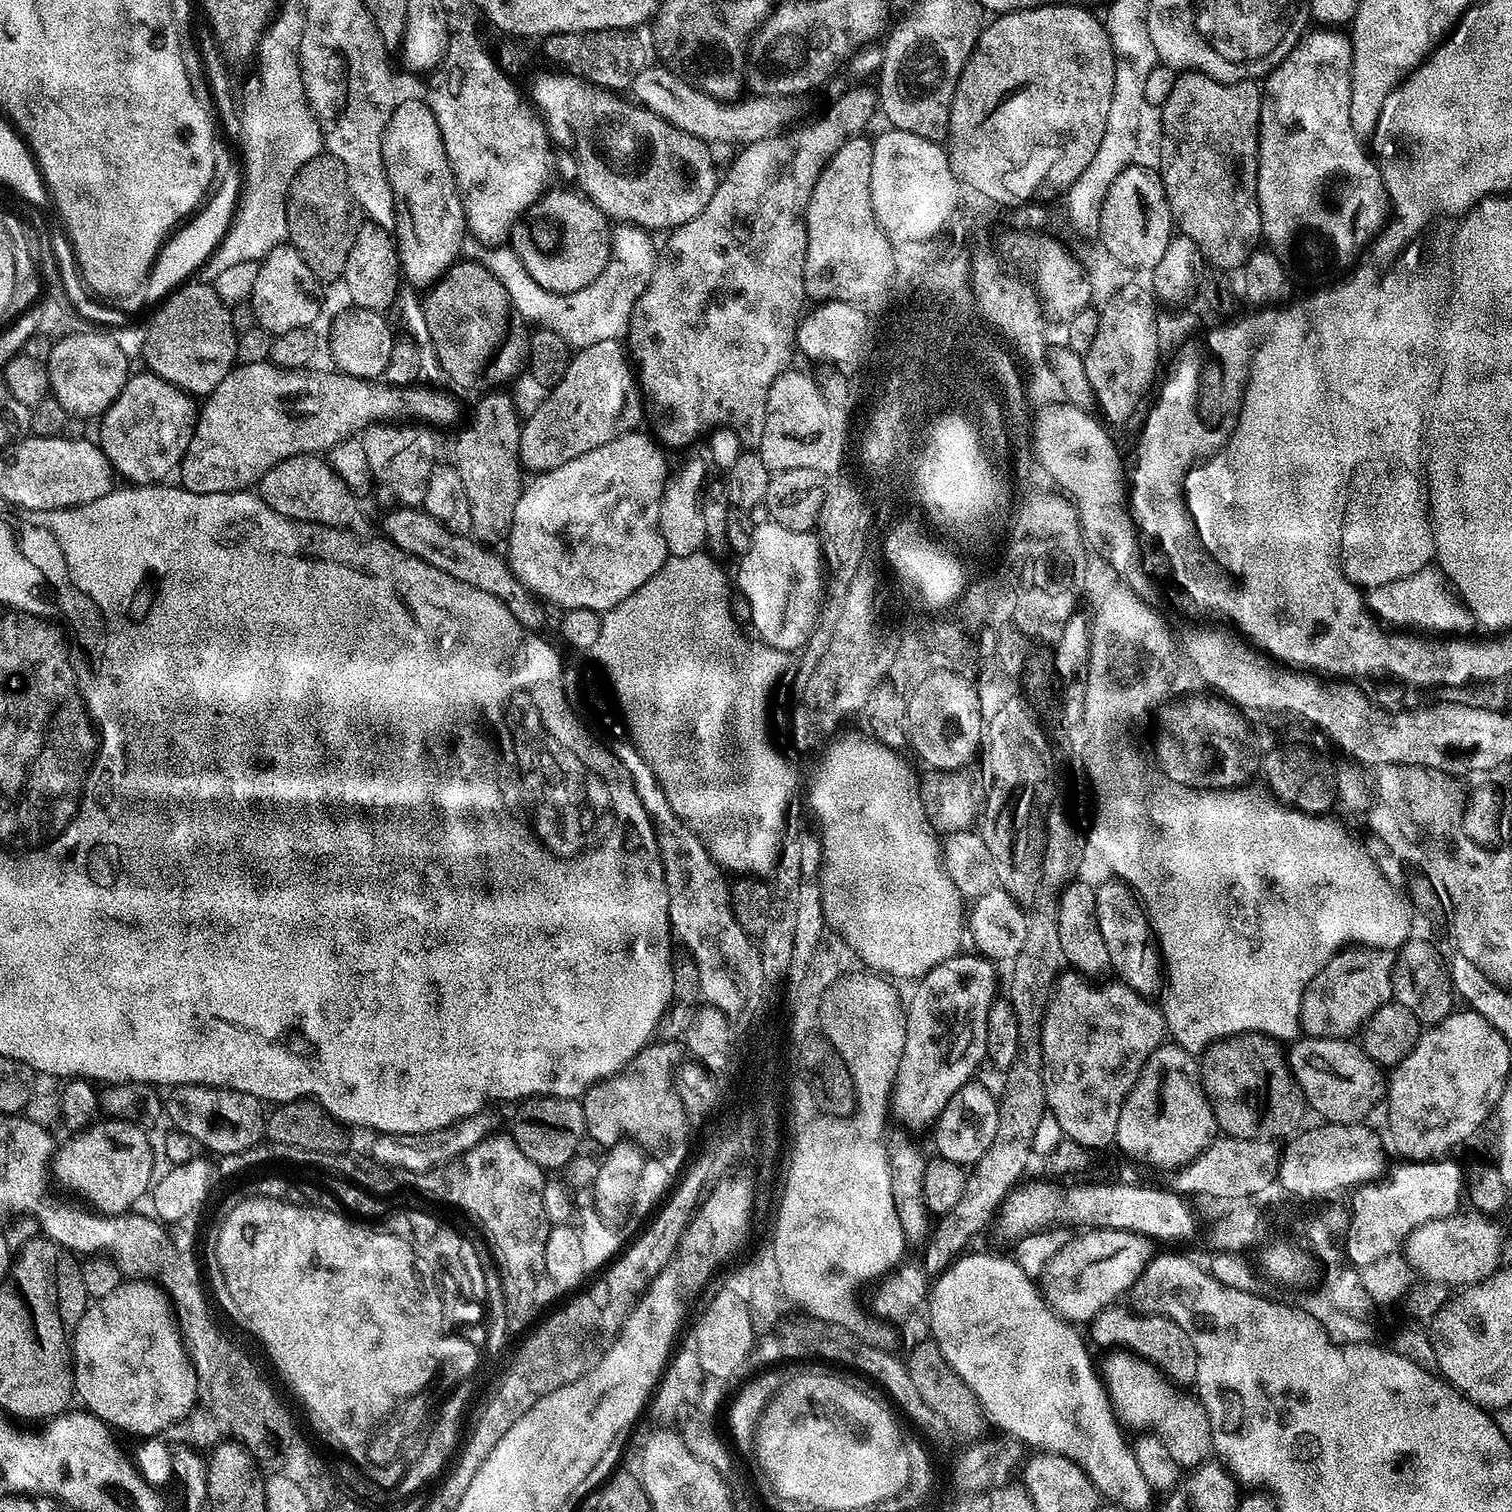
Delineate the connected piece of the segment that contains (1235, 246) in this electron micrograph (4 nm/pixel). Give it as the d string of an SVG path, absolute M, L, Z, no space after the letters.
M1180 72L1174 82L1174 90L1170 93L1170 98L1166 98L1166 102L1159 109L1160 128L1164 131L1164 137L1160 140L1158 171L1166 190L1166 202L1170 206L1173 225L1178 229L1179 235L1190 238L1190 242L1194 242L1197 253L1203 259L1205 256L1212 263L1209 265L1216 270L1243 269L1246 258L1250 258L1250 254L1257 251L1262 240L1260 207L1258 206L1258 162L1260 161L1260 112L1263 108L1265 107L1262 99L1262 88L1257 81L1243 80L1233 84L1223 84L1201 72Z

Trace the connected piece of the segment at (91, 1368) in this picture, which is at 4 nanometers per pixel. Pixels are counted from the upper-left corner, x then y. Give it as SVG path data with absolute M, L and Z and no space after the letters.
M128 1278L110 1294L89 1303L82 1318L75 1321L70 1336L72 1382L83 1407L102 1423L136 1438L156 1438L171 1424L182 1421L197 1405L196 1366L185 1345L170 1297L159 1283L144 1278Z

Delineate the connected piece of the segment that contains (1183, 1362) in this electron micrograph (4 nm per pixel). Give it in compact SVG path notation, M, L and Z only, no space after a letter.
M1113 1306L1103 1310L1091 1323L1093 1340L1105 1348L1120 1347L1151 1361L1173 1383L1180 1386L1190 1386L1196 1381L1198 1360L1193 1339L1186 1330L1165 1316L1155 1314L1135 1314L1129 1309L1118 1310Z

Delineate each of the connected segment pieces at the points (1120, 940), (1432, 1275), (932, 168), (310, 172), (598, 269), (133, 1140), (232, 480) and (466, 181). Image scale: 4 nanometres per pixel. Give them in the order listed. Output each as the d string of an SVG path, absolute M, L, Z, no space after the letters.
M1108 878L1104 885L1096 888L1096 913L1098 926L1102 930L1102 942L1110 954L1110 968L1117 972L1119 983L1128 985L1143 996L1151 996L1165 983L1162 961L1157 955L1158 945L1152 935L1148 913L1135 892L1119 878Z
M1468 1210L1465 1216L1453 1214L1418 1226L1404 1241L1402 1253L1417 1277L1425 1276L1433 1285L1467 1286L1493 1276L1501 1267L1504 1232L1491 1215Z
M889 127L880 137L872 140L872 161L870 162L870 202L884 232L892 232L892 236L900 236L900 240L924 240L924 236L932 236L944 220L948 220L948 212L952 212L952 204L962 204L962 185L960 179L948 161L948 153L943 143L918 138L918 134L910 134L906 130Z
M321 154L310 158L298 174L290 182L288 201L286 202L286 226L288 227L288 240L293 248L302 254L302 262L310 266L316 279L321 282L327 280L339 281L346 270L346 258L350 258L350 246L354 246L354 238L358 227L357 213L354 211L354 201L350 194L350 186L346 178L346 166L338 158Z
M551 192L542 200L548 209L529 226L528 245L519 253L537 289L566 295L590 286L602 274L609 258L610 224L583 195Z
M111 1118L93 1122L79 1129L73 1140L55 1149L50 1165L51 1175L68 1192L81 1196L93 1213L101 1216L123 1216L131 1213L140 1199L145 1199L152 1176L152 1144L143 1127Z
M271 362L236 364L199 409L196 429L178 469L182 487L194 494L252 490L270 469L278 466L278 462L286 462L286 458L295 456L327 453L338 442L359 437L371 424L400 421L448 424L456 412L455 402L446 393L435 392L432 388L397 386L376 380L360 380L339 370L315 372L314 369L312 366L280 368Z
M456 30L449 38L443 63L432 76L432 93L426 96L426 103L432 107L436 116L438 130L442 130L442 142L446 146L446 158L456 179L456 189L460 191L467 231L475 240L493 246L503 245L516 219L536 199L537 203L545 195L548 163L551 165L554 160L554 153L548 145L548 132L543 122L536 117L537 109L527 99L524 101L520 97L519 90L512 85L508 75L500 67L497 57L484 49L483 42L474 33Z

